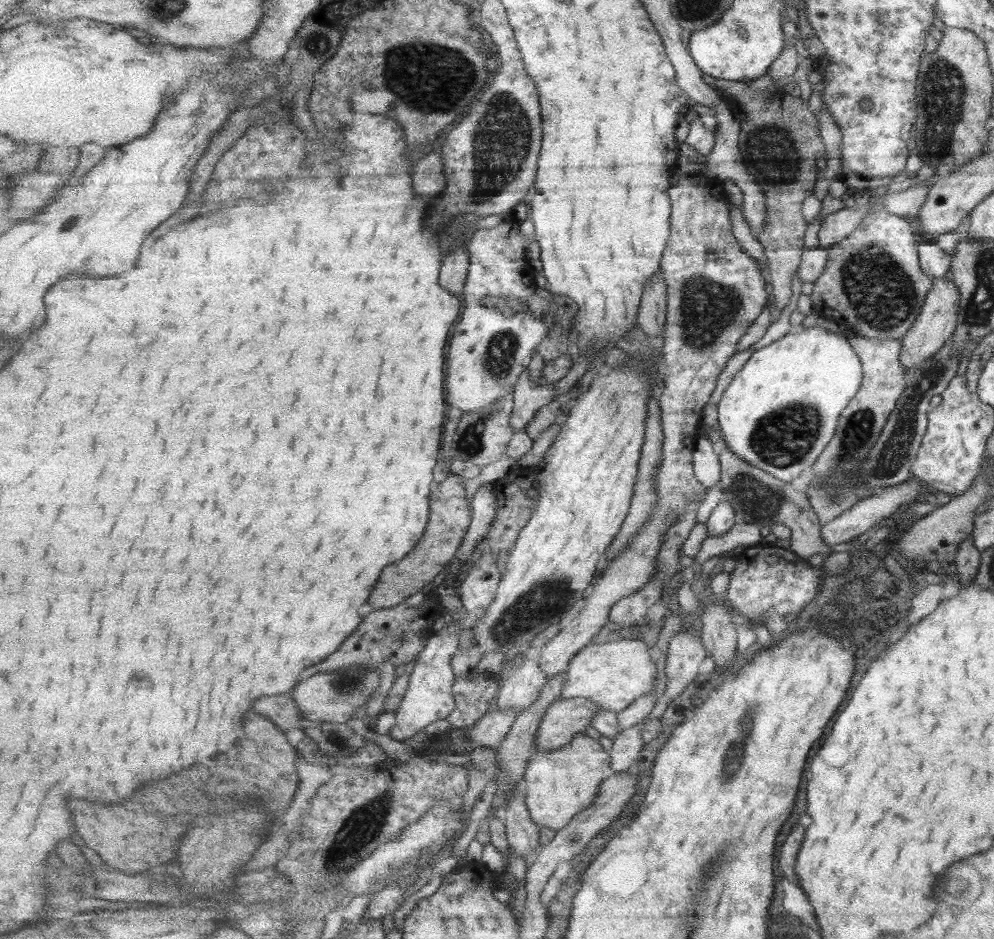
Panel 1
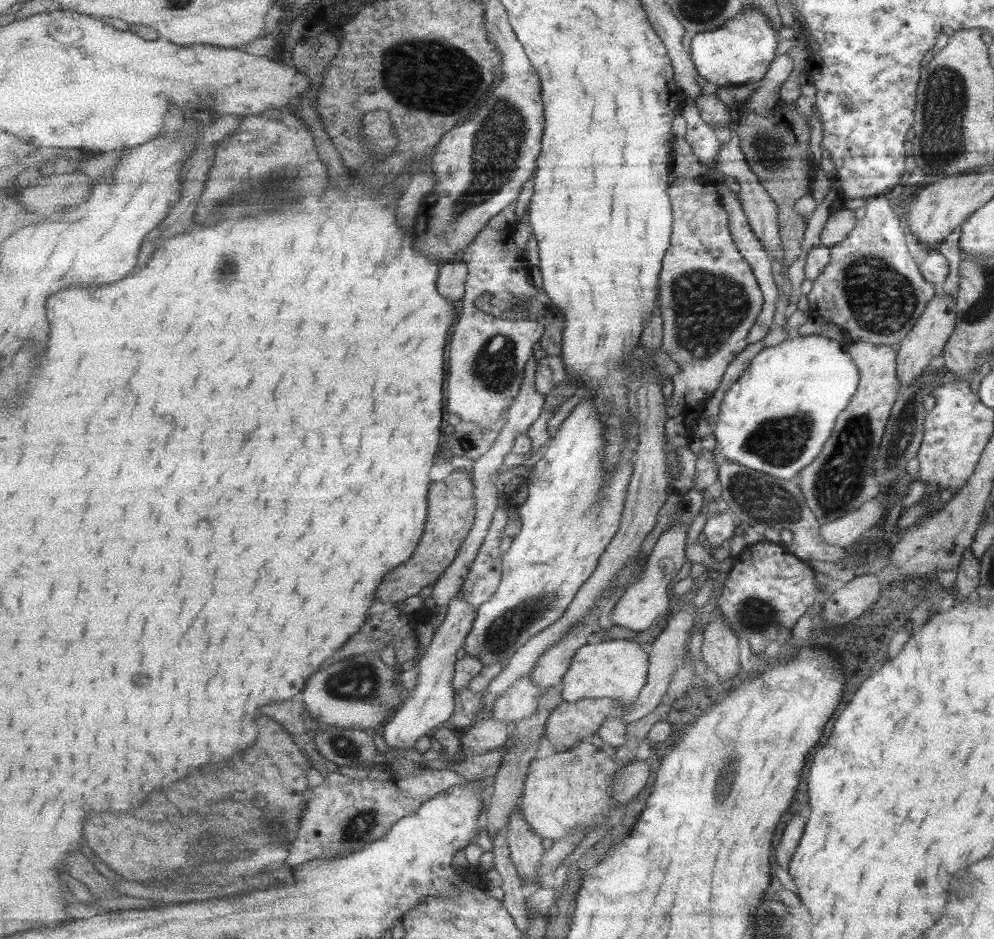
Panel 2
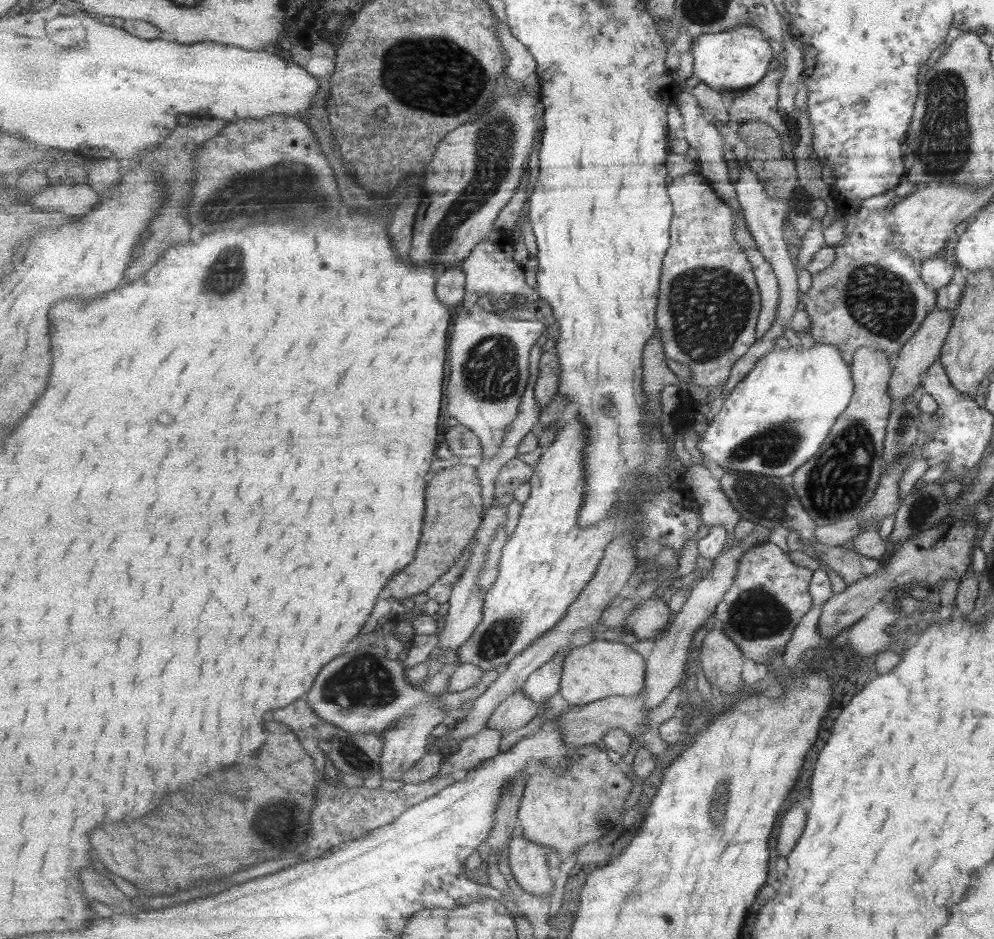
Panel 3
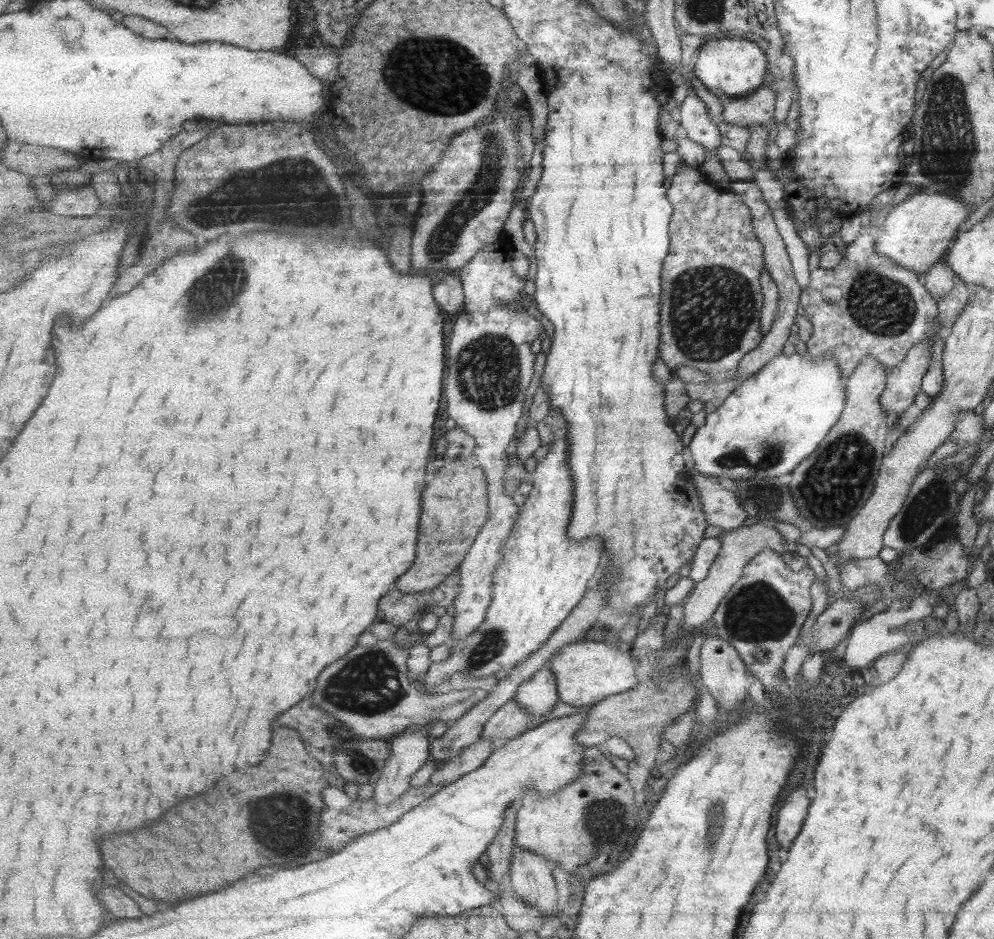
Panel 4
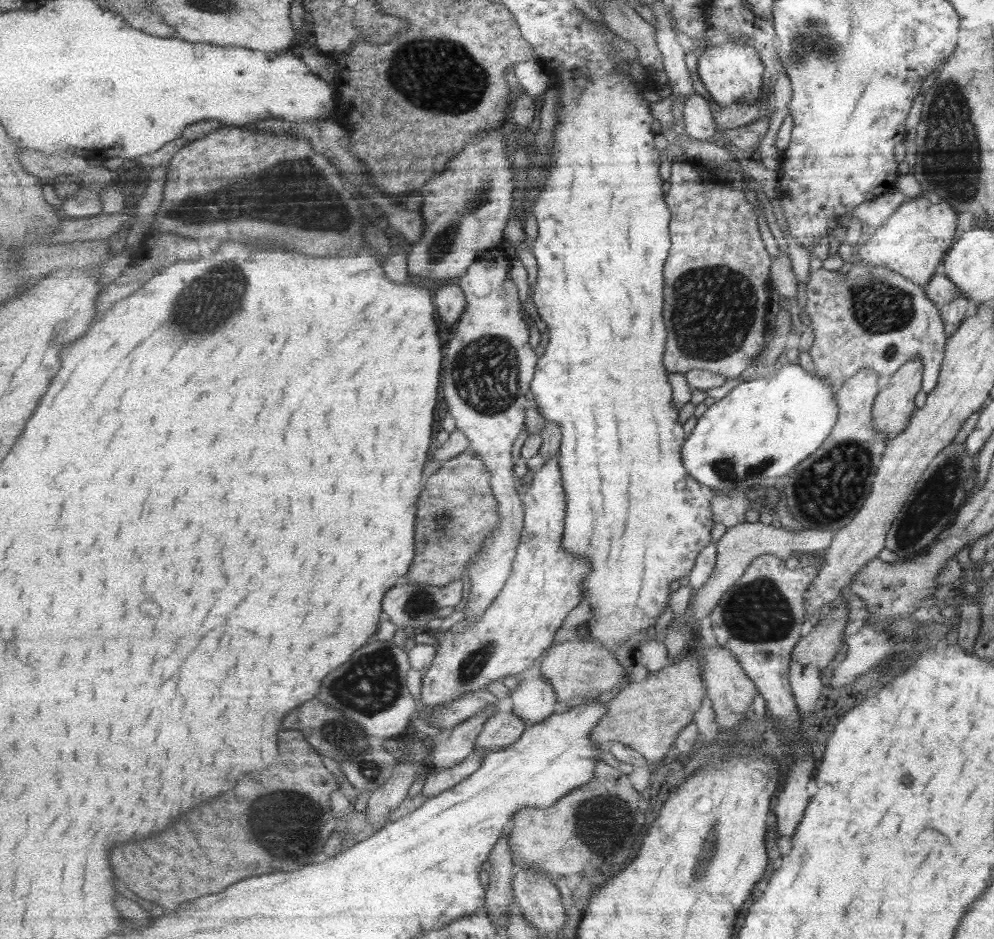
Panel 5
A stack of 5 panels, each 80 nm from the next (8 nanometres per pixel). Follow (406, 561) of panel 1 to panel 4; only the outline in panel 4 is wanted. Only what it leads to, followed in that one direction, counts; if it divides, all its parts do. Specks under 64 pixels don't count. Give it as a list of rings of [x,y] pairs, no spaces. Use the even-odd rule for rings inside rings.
[[[466,458],[446,461],[447,466],[428,482],[423,492],[423,514],[418,536],[418,557],[411,569],[399,578],[395,588],[403,593],[433,591],[447,581],[465,561],[470,548],[490,520],[490,496],[486,471]]]

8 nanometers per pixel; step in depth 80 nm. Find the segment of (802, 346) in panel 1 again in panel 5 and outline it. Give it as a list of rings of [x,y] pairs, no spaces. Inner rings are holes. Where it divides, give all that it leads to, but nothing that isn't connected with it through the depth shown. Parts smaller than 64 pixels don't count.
[[[785,362],[770,376],[739,383],[725,397],[708,407],[682,446],[683,462],[697,482],[714,492],[747,493],[756,484],[771,484],[771,478],[783,476],[803,458],[813,454],[830,434],[838,414],[834,394],[835,388],[822,378],[822,374],[815,374],[814,369],[813,373],[809,373],[798,363]]]

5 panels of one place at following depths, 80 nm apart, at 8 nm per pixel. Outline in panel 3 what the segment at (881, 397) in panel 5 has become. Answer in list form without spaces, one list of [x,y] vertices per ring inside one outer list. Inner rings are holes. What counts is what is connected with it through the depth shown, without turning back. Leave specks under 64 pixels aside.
[[[934,305],[923,319],[922,324],[917,327],[911,338],[904,342],[904,345],[898,350],[897,360],[891,369],[891,374],[888,380],[887,390],[891,401],[898,398],[903,400],[909,396],[918,386],[920,386],[920,379],[922,374],[927,371],[929,365],[935,361],[940,355],[940,350],[945,340],[945,335],[952,323],[952,316],[954,312],[946,308],[937,308]]]

